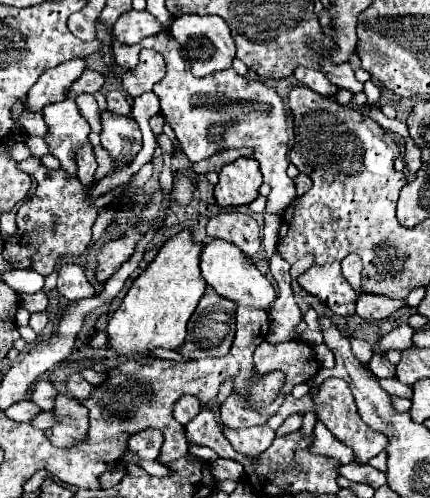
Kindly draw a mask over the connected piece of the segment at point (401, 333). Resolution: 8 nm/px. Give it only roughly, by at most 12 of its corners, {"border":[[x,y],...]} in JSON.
{"border":[[406,322],[382,336],[376,352],[408,348],[410,332]]}

